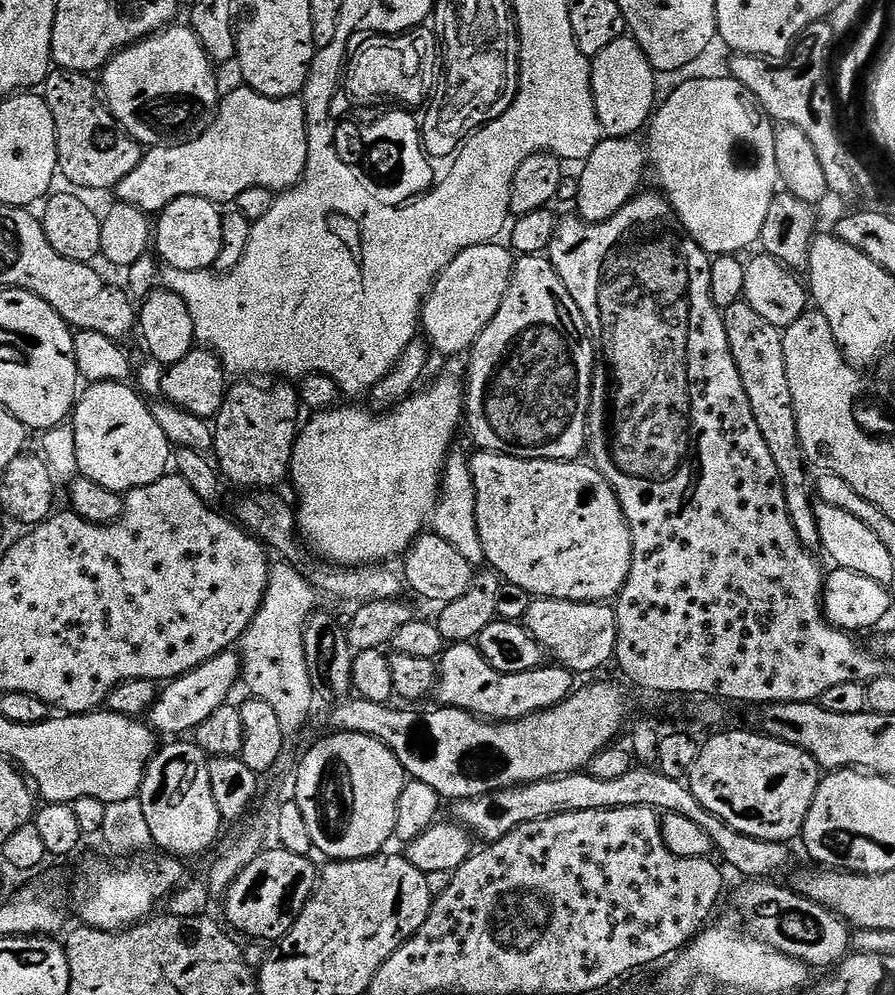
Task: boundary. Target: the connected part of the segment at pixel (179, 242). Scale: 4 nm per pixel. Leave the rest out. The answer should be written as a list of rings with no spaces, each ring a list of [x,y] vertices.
[[[178,198],[159,213],[154,224],[154,252],[167,267],[174,270],[207,272],[222,254],[222,222],[224,217],[217,205],[206,198]]]

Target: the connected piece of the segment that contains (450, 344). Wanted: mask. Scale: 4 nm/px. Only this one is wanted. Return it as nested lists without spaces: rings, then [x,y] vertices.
[[[493,242],[462,250],[436,279],[422,313],[423,335],[435,351],[437,348],[444,356],[467,353],[494,314],[498,314],[498,306],[502,306],[502,298],[508,293],[514,267],[513,253],[505,245],[504,248],[500,242]]]

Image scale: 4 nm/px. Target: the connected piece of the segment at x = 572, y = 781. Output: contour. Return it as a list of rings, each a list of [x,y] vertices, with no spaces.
[[[634,766],[626,774],[622,774],[619,778],[594,778],[586,770],[579,772],[571,772],[569,776],[555,776],[549,780],[539,780],[538,782],[530,782],[529,784],[520,784],[516,788],[503,788],[497,792],[491,792],[485,796],[475,796],[473,800],[462,800],[455,805],[456,816],[455,823],[464,825],[473,837],[484,839],[484,842],[500,840],[506,834],[510,834],[510,830],[514,830],[518,826],[522,826],[526,822],[534,822],[535,820],[545,820],[547,816],[557,816],[563,812],[581,812],[582,810],[610,810],[611,808],[625,808],[626,806],[642,806],[643,808],[654,808],[657,813],[663,814],[673,812],[674,814],[683,814],[685,818],[690,818],[690,822],[697,823],[702,826],[702,830],[706,830],[706,834],[710,834],[712,839],[712,847],[718,853],[719,859],[725,865],[729,864],[732,868],[737,868],[744,875],[744,878],[776,878],[779,872],[784,872],[791,862],[792,856],[788,853],[789,845],[787,843],[779,844],[778,842],[770,842],[769,840],[759,840],[758,838],[750,838],[746,834],[742,834],[738,830],[734,830],[726,822],[722,822],[722,818],[718,818],[714,814],[710,814],[710,810],[706,810],[706,806],[702,806],[702,802],[698,802],[698,798],[694,798],[692,789],[688,787],[684,780],[675,780],[674,778],[666,778],[666,774],[662,774],[655,767],[640,768]]]

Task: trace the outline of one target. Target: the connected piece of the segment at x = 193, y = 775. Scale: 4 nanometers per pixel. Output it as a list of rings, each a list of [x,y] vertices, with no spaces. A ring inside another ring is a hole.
[[[194,742],[165,744],[148,764],[138,799],[150,825],[152,843],[161,853],[177,858],[200,856],[215,846],[222,827],[214,790],[210,790],[210,757]]]

